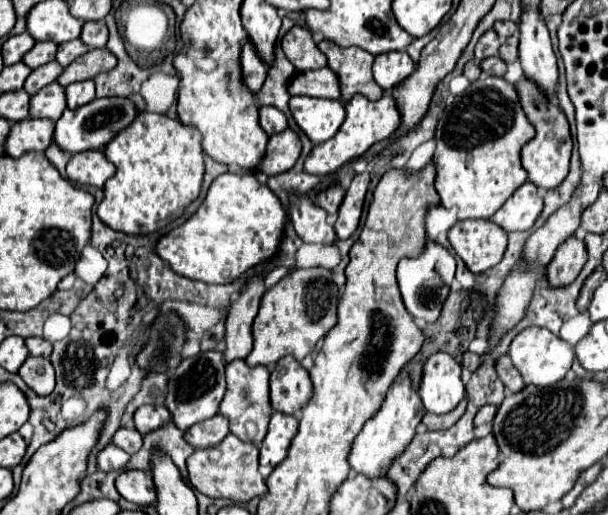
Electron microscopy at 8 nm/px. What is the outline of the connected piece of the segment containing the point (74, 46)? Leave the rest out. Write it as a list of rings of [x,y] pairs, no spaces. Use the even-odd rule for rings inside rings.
[[[73,39],[69,43],[61,43],[59,49],[57,49],[57,63],[67,67],[73,59],[81,57],[87,53],[87,45],[81,41],[81,39]]]

